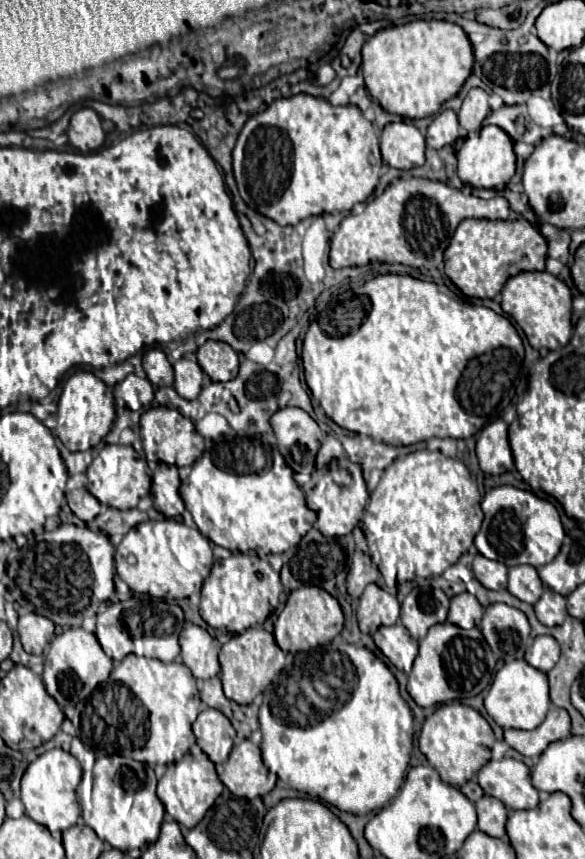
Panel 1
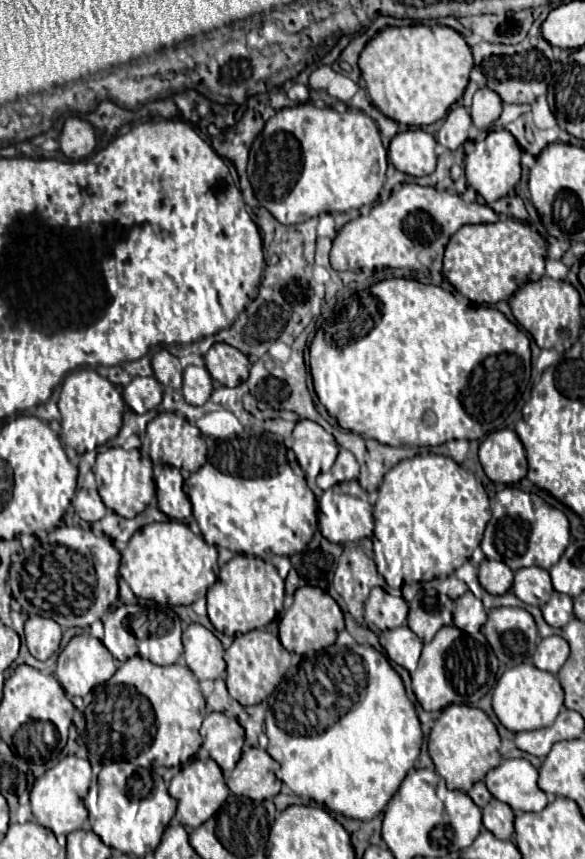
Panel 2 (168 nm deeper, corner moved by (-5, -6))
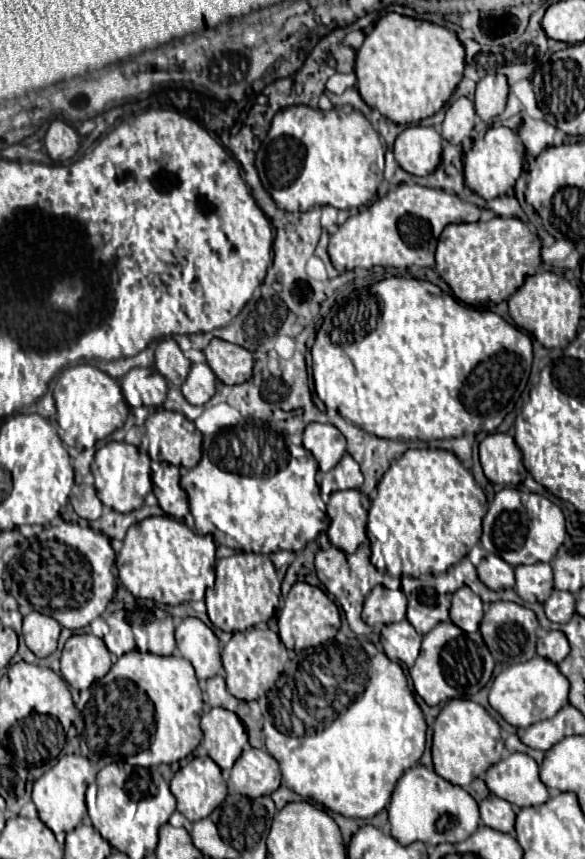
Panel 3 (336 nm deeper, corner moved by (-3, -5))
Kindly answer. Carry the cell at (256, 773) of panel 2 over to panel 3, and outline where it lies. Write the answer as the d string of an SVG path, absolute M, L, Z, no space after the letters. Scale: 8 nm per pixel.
M247 746L231 768L227 784L231 794L243 794L247 798L267 796L281 784L279 764L265 748Z

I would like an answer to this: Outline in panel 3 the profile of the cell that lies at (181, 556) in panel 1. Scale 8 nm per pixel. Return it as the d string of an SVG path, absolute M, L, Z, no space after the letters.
M149 516L127 530L123 548L117 556L117 574L121 584L135 598L149 598L161 604L177 606L203 600L205 590L215 584L217 545L211 534L199 536L184 521L170 516Z

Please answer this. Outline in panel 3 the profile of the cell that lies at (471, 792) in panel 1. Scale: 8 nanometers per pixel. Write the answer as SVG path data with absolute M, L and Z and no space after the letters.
M475 778L475 780L467 786L467 790L469 790L469 794L471 794L477 802L481 802L483 798L489 796L489 788L485 786L485 782L483 782L481 778Z

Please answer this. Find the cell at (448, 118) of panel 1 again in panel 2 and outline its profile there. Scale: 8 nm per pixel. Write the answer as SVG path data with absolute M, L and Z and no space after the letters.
M455 107L449 111L445 123L437 131L435 139L447 149L457 149L467 141L467 131L471 127L471 117L465 107Z

